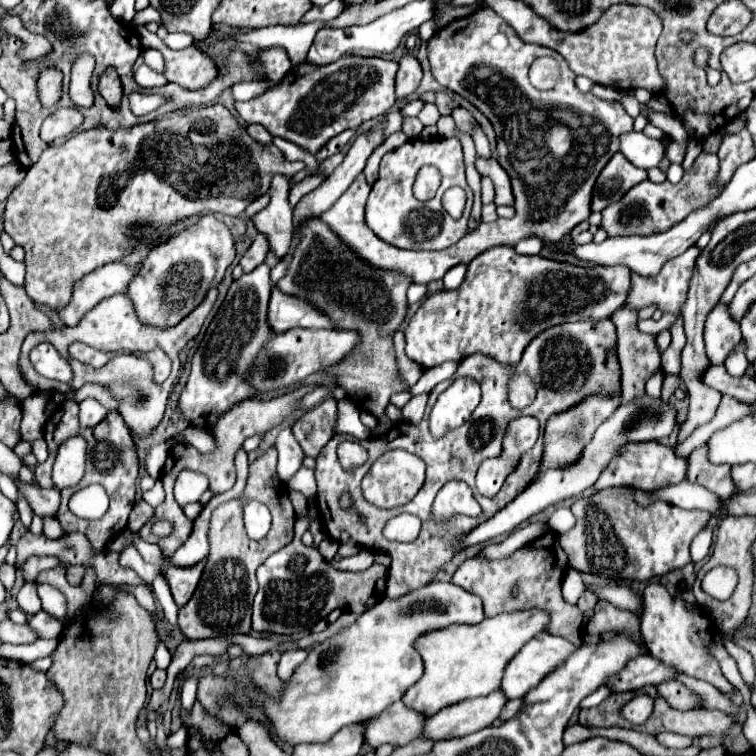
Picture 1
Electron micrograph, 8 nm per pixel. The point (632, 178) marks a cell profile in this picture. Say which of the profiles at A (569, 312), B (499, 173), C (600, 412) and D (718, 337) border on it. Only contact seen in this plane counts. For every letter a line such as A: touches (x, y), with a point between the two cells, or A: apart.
A: apart
B: apart
C: apart
D: apart

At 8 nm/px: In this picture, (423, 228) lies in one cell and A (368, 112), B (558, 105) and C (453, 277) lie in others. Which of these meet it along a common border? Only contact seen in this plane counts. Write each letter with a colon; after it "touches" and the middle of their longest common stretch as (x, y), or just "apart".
A: apart
B: touches (396, 245)
C: apart

